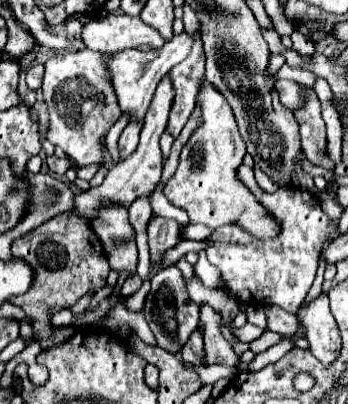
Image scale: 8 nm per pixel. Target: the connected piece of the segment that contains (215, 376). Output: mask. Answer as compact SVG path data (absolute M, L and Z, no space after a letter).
M177 352L174 356L179 360L183 365L194 370L200 377L200 380L203 385L214 383L221 378L233 379L235 375L239 372L236 367L229 367L226 365L210 365L206 367L195 367L189 363L186 363L181 355L181 352Z

